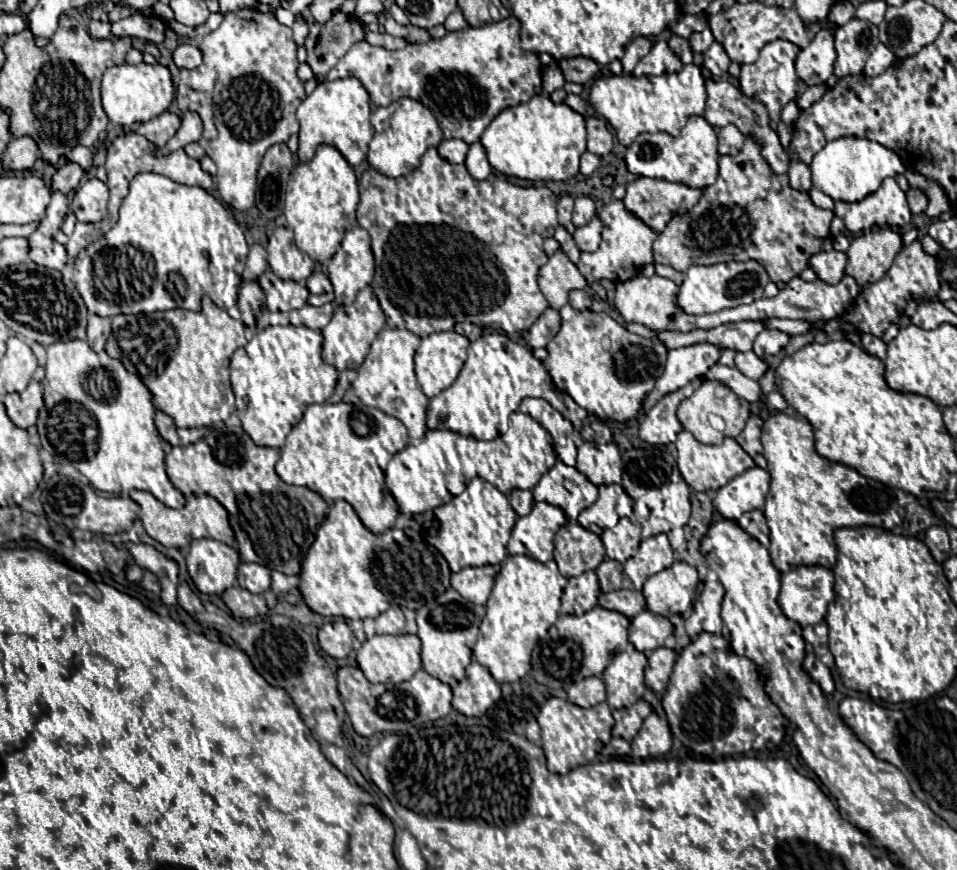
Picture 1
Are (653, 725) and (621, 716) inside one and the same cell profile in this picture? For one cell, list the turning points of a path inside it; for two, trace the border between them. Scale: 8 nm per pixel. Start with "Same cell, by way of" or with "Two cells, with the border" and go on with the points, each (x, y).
Two cells, with the border (631, 741), (636, 737), (636, 734), (638, 734), (638, 732), (640, 731), (643, 721), (655, 710)

